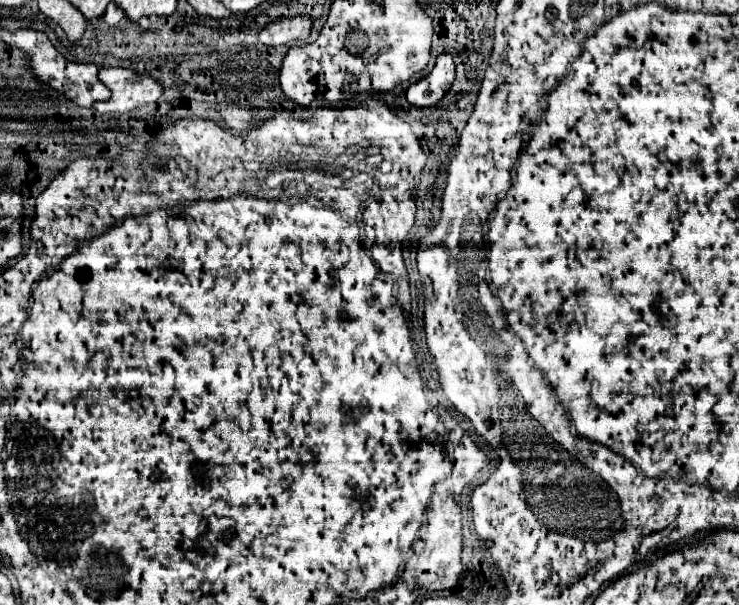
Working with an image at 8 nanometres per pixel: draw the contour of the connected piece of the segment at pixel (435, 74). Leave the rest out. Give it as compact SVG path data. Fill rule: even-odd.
M438 55L434 69L426 77L422 77L414 85L410 85L406 91L406 97L412 105L418 105L418 107L436 105L448 93L452 81L454 81L452 57L450 55Z

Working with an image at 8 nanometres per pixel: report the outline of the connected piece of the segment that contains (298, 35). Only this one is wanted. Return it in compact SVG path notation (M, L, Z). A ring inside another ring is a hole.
M310 15L282 17L268 23L258 37L264 45L286 45L292 41L306 41L310 37L310 27L312 27Z

